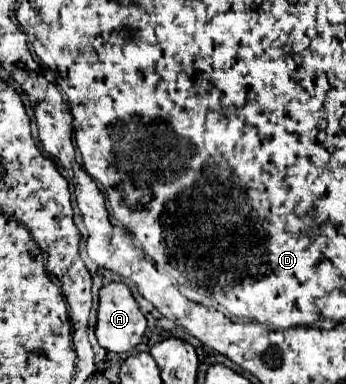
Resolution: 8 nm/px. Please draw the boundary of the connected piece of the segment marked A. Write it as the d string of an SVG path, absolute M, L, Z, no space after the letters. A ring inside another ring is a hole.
M112 282L100 288L100 306L98 306L98 318L96 318L96 338L102 348L122 354L136 348L142 340L142 334L146 330L146 318L142 316L130 288L122 282Z

